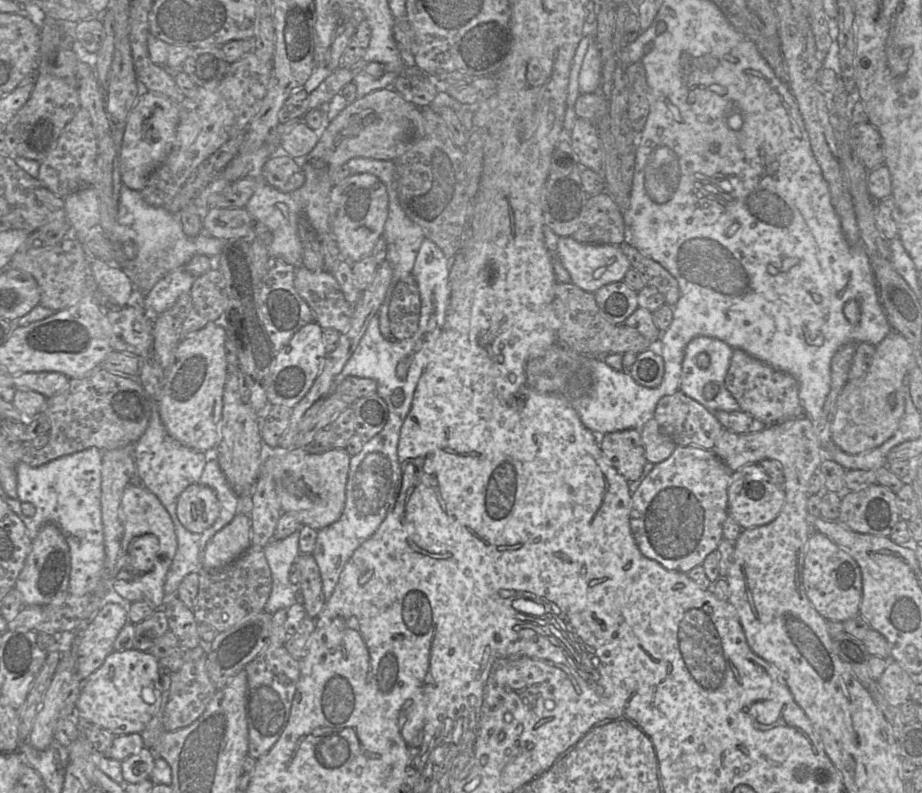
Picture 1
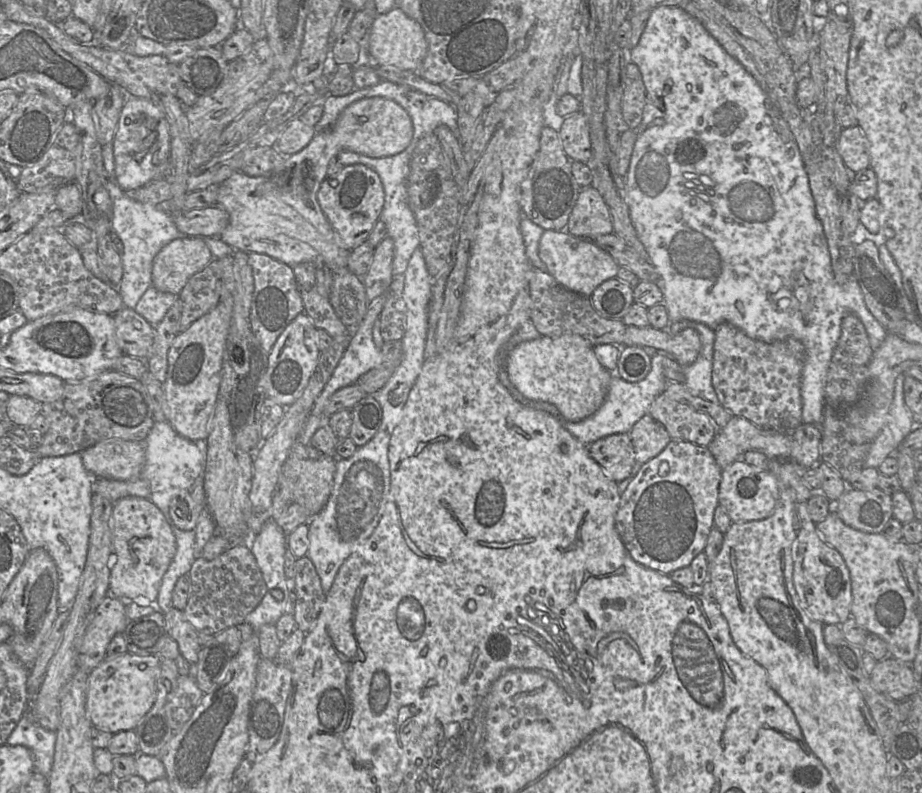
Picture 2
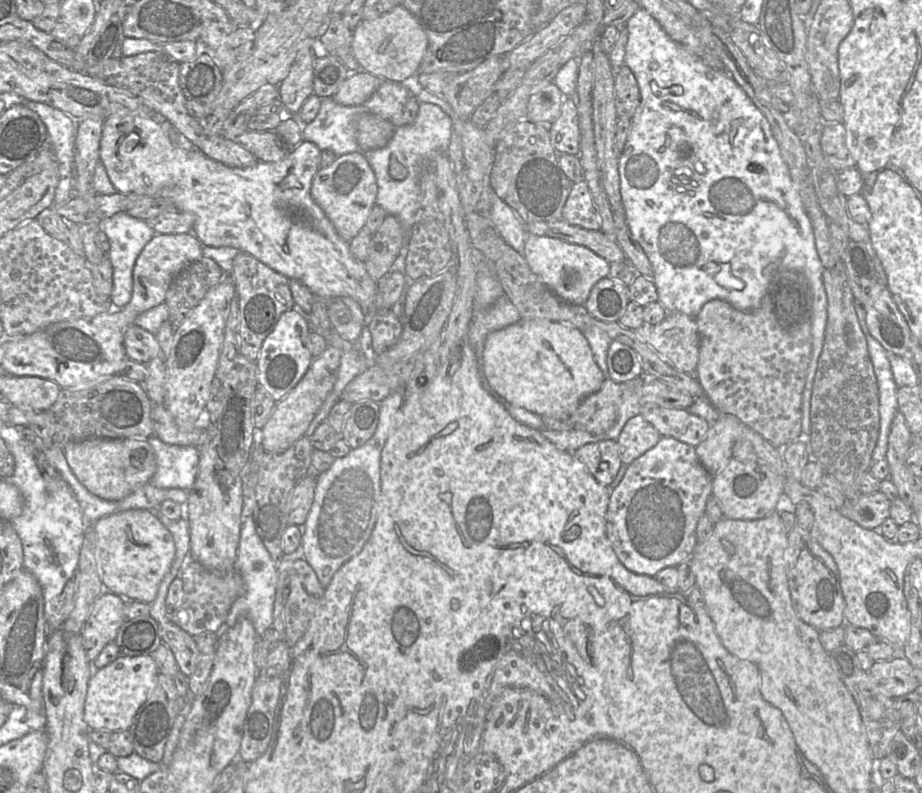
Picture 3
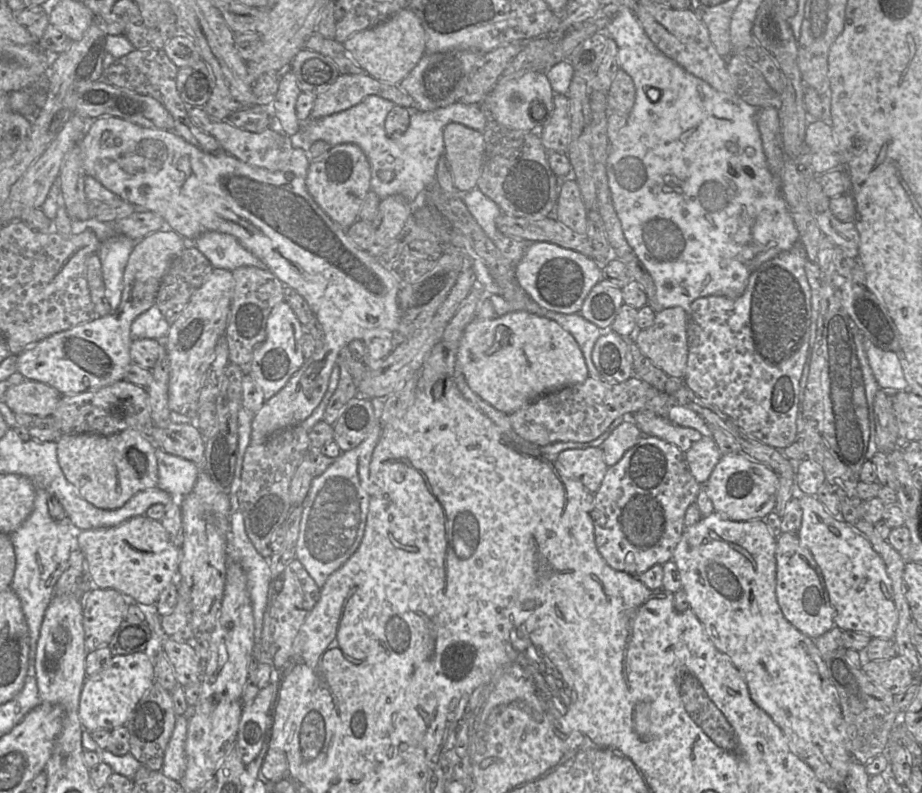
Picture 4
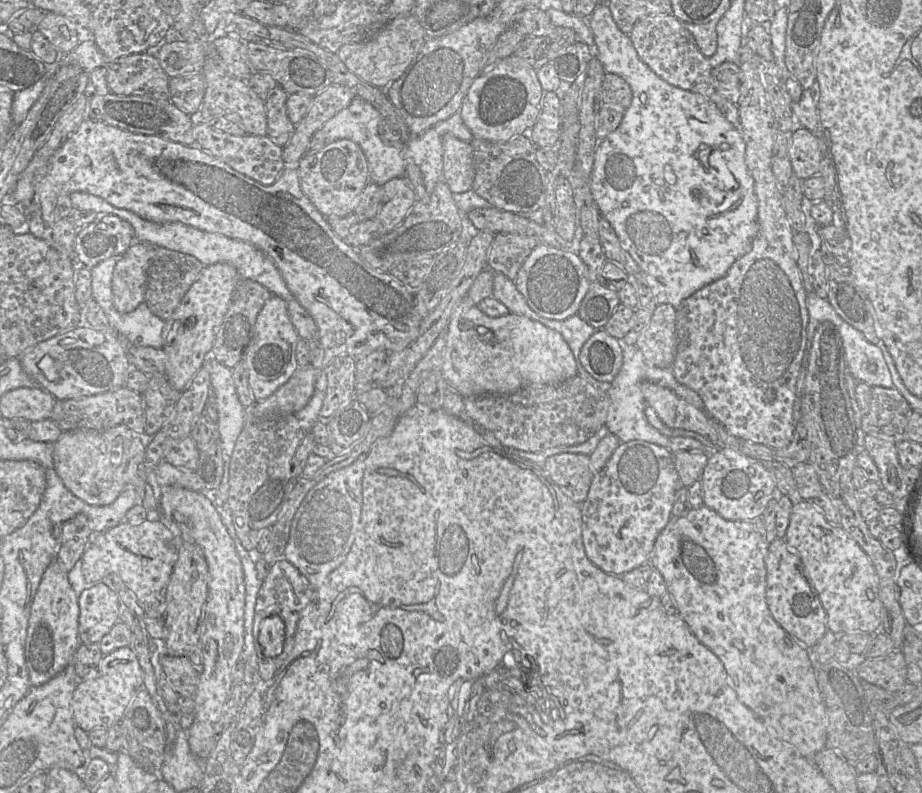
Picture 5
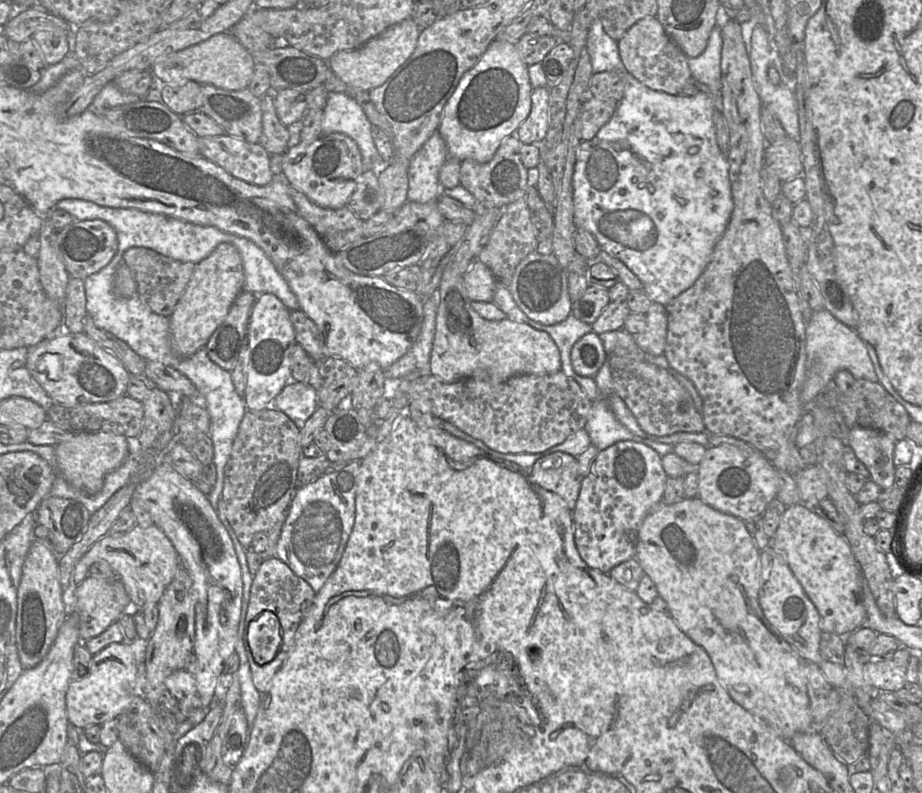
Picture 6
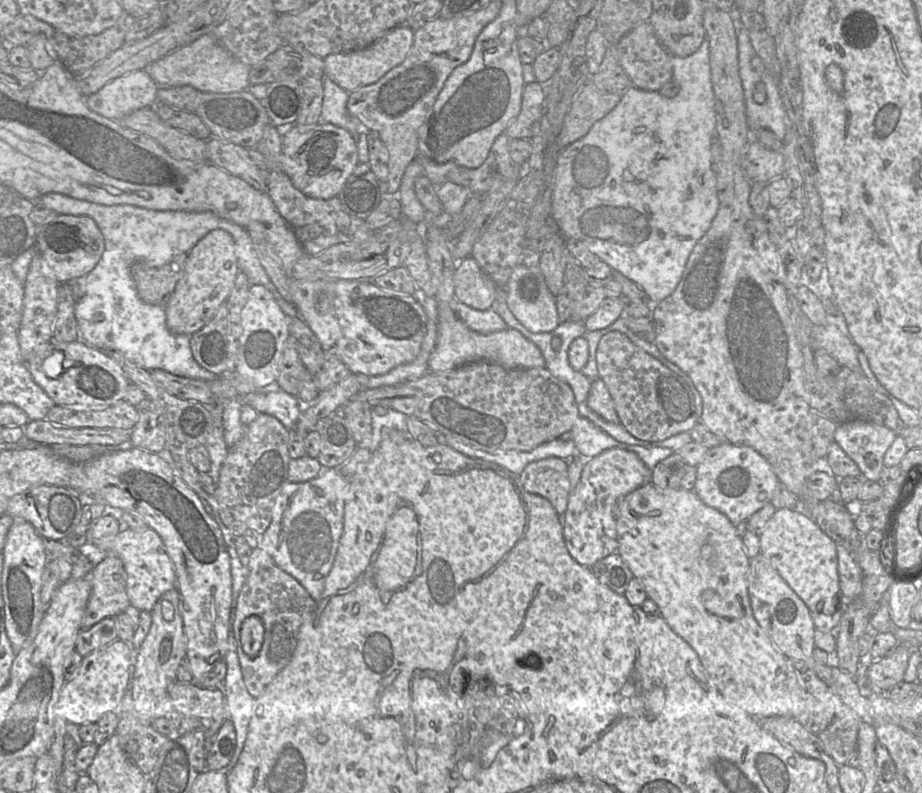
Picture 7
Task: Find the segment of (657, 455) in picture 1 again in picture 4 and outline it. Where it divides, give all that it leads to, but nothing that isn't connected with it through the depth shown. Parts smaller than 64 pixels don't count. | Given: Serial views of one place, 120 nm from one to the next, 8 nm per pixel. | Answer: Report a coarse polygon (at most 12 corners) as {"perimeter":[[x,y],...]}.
{"perimeter":[[628,416],[600,446],[608,467],[642,436]]}

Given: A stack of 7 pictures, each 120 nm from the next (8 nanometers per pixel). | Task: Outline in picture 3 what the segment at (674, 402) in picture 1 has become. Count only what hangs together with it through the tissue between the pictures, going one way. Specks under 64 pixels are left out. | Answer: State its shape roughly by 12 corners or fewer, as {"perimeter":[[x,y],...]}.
{"perimeter":[[654,403],[640,414],[663,437],[696,447],[710,424]]}

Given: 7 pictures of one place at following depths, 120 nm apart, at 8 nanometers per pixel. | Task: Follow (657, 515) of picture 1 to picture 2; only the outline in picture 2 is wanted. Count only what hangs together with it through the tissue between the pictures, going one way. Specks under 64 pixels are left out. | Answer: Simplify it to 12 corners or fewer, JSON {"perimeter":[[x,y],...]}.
{"perimeter":[[673,439],[620,495],[616,531],[669,575],[704,551],[722,470]]}

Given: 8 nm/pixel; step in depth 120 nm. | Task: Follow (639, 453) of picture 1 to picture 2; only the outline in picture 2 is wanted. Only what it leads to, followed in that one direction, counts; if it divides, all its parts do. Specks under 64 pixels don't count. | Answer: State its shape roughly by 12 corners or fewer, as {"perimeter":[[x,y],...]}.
{"perimeter":[[629,433],[584,446],[614,482],[631,474],[635,452]]}

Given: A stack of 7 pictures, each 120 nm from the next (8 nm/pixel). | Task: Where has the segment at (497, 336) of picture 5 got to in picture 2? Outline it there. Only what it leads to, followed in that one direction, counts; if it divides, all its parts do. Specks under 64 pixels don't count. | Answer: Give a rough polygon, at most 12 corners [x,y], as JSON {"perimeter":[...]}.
{"perimeter":[[576,334],[512,347],[500,381],[566,421],[599,409],[612,373]]}

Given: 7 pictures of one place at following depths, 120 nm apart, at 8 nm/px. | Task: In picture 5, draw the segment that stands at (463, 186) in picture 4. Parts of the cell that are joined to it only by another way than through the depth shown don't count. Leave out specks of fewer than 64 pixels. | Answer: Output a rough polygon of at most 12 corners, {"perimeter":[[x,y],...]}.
{"perimeter":[[442,137],[442,180],[452,193],[472,189],[471,142]]}

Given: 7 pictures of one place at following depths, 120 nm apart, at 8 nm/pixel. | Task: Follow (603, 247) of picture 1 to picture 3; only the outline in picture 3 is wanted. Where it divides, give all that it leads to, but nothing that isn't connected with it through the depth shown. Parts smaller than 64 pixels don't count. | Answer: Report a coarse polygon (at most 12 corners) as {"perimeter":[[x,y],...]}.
{"perimeter":[[528,234],[523,256],[559,298],[584,305],[610,263],[589,248]]}

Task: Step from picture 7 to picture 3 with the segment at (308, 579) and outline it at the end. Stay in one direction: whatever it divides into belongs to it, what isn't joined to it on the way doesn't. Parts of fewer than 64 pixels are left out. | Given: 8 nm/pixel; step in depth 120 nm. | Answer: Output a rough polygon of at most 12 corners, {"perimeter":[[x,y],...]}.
{"perimeter":[[403,390],[372,438],[317,475],[299,555],[324,589],[363,549],[381,503],[381,453]]}

